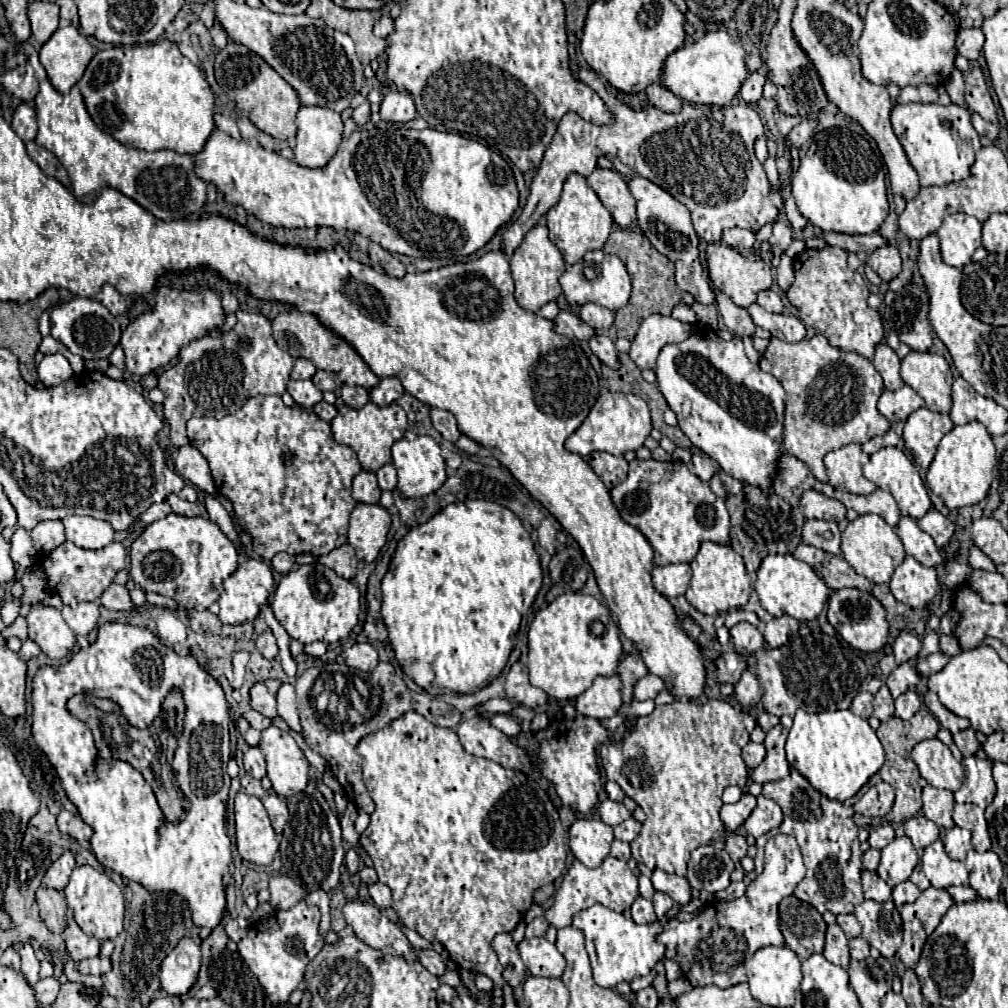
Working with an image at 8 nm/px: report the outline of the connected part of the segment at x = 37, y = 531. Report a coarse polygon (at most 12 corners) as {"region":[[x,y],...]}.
{"region":[[43,521],[29,535],[39,555],[65,541],[61,521]]}

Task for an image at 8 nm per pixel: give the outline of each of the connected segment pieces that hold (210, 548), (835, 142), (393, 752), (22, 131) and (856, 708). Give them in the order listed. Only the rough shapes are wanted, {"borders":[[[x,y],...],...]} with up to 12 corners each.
{"borders":[[[167,515],[131,545],[143,591],[219,601],[237,547],[205,517]],[[845,127],[813,137],[791,187],[825,233],[877,233],[883,157]],[[407,711],[357,745],[397,917],[491,949],[565,869],[525,773]],[[21,103],[13,115],[13,129],[23,141],[37,135],[35,109]],[[867,691],[853,699],[851,711],[863,719],[873,715],[873,695]]]}

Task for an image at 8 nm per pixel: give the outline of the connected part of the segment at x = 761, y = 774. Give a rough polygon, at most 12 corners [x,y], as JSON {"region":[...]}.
{"region":[[787,731],[767,733],[767,757],[751,771],[755,783],[781,781],[791,773],[785,757]]}

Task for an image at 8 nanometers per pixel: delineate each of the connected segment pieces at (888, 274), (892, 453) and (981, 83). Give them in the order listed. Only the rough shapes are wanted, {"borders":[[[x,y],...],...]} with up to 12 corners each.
{"borders":[[[895,243],[869,255],[867,263],[883,281],[901,273],[901,257]],[[883,447],[863,475],[895,497],[903,515],[933,507],[913,461]],[[977,63],[965,73],[967,107],[997,123],[985,75]]]}

